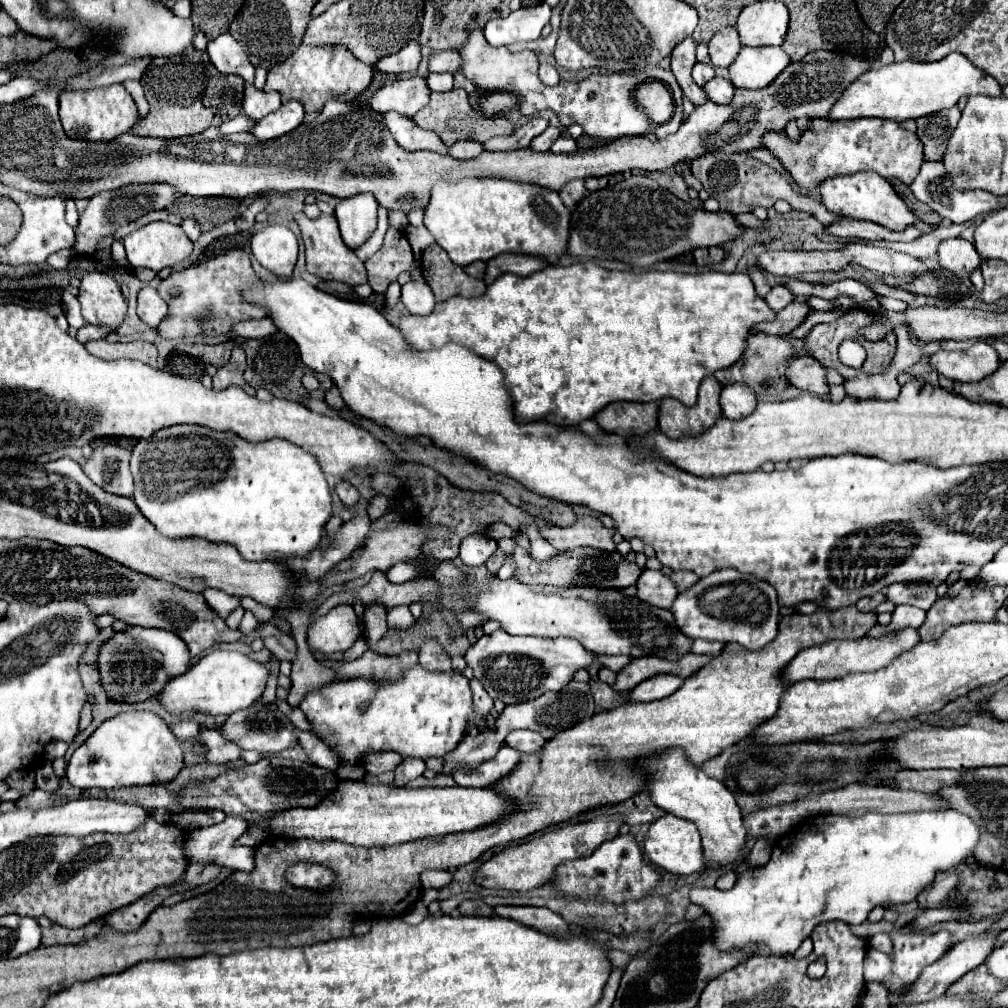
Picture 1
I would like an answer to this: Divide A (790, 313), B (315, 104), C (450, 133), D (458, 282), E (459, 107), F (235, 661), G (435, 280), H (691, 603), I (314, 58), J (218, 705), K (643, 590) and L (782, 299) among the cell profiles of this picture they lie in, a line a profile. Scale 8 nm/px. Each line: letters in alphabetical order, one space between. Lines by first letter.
A
B I
C E
D G
F J
H
K
L

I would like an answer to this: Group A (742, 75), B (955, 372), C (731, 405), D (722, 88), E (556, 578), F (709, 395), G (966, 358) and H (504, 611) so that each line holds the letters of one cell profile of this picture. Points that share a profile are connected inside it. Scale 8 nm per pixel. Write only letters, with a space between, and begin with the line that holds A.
A
B G
C
D
E
F
H

